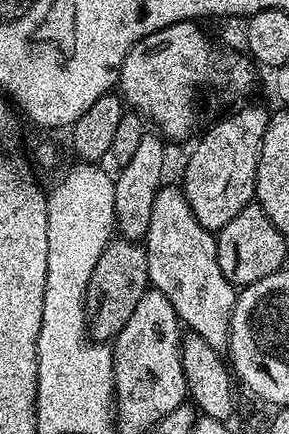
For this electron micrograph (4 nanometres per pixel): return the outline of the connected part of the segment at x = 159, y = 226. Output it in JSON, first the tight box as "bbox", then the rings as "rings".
{"bbox":[143,184,237,351],"rings":[[[165,184],[158,190],[143,242],[150,285],[167,296],[178,318],[192,333],[203,337],[211,348],[226,351],[237,290],[219,266],[216,235],[195,219],[182,187]]]}

